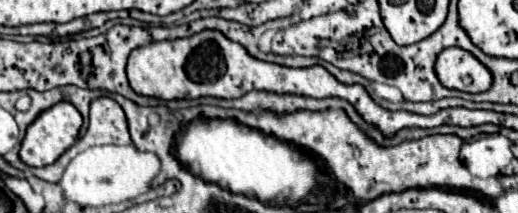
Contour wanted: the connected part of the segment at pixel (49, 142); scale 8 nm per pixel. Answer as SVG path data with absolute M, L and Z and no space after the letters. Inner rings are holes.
M58 102L58 104L50 106L48 110L38 114L38 118L26 128L26 136L24 136L24 140L20 144L20 152L18 152L20 160L28 166L48 166L48 164L56 162L60 158L60 154L76 142L80 126L82 126L82 116L70 102Z

